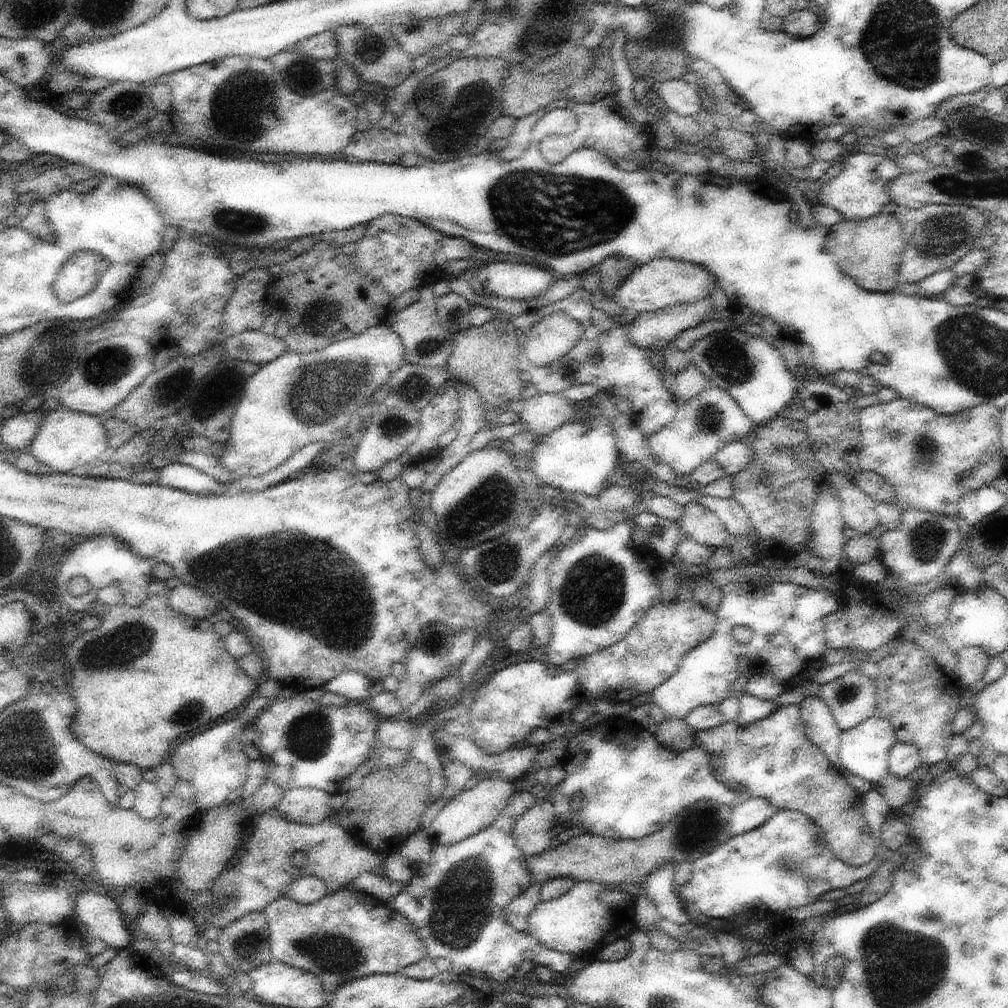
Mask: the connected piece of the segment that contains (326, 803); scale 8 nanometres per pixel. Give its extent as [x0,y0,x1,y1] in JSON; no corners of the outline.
[277,787,333,825]

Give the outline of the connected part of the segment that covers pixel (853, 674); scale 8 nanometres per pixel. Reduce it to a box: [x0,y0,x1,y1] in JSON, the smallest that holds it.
[818,670,875,731]

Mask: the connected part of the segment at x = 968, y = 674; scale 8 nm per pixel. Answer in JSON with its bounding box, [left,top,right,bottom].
[959,646,991,687]

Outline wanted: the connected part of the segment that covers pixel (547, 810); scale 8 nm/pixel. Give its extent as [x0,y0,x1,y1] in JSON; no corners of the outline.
[513,798,557,856]

